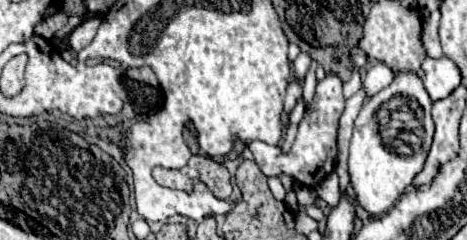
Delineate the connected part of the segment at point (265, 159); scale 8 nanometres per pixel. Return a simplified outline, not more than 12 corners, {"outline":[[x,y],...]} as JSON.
{"outline":[[343,82],[317,84],[289,154],[251,142],[265,176],[319,186],[333,172]]}

